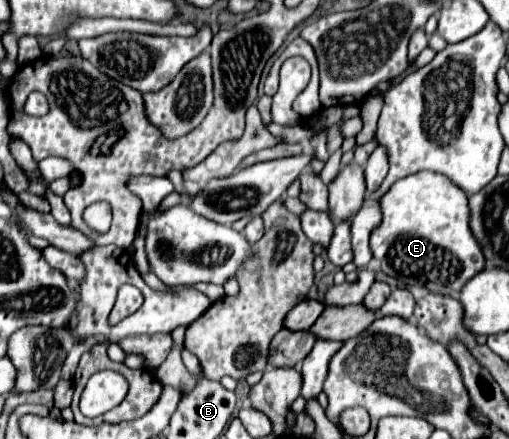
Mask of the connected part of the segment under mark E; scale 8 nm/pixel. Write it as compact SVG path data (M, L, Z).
M416 172L390 186L390 190L380 198L382 206L382 226L374 230L370 238L370 248L374 258L380 262L380 270L408 286L424 286L430 292L450 294L460 292L464 284L484 270L486 258L480 250L478 240L470 230L470 206L468 194L458 188L450 178L436 172Z

